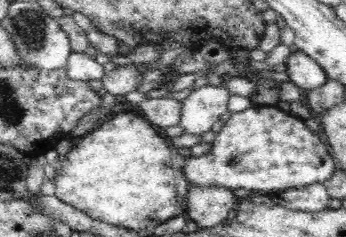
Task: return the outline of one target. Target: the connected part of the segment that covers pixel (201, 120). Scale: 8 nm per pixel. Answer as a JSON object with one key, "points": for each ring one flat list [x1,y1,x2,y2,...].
{"points":[[205,85,193,90,183,101,181,127,185,133,201,135,228,110,231,97,227,85]]}

